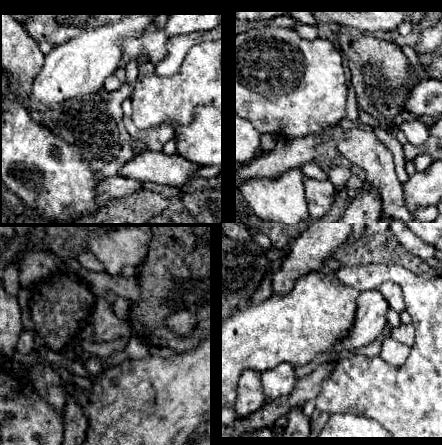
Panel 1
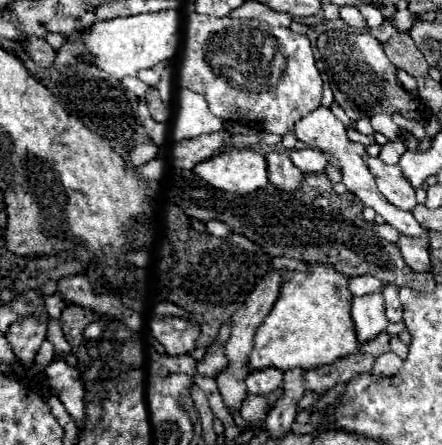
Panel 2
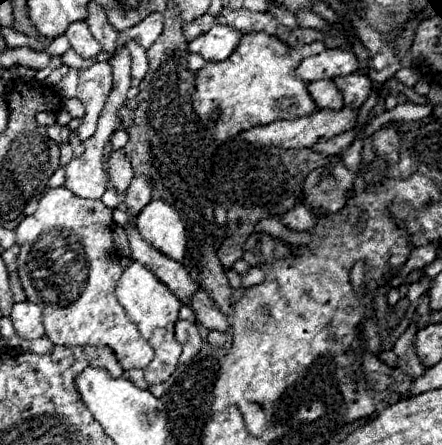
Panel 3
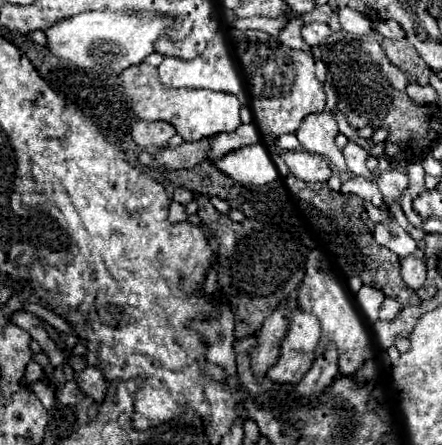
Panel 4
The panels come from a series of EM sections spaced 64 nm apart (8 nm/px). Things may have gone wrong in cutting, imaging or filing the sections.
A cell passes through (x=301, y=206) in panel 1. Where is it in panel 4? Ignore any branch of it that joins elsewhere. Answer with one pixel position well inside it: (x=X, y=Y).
(x=259, y=164)

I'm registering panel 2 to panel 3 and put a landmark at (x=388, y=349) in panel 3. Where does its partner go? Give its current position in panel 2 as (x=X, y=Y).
(x=47, y=301)

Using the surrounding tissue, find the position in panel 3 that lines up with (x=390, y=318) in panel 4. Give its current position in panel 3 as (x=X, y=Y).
(x=201, y=17)

